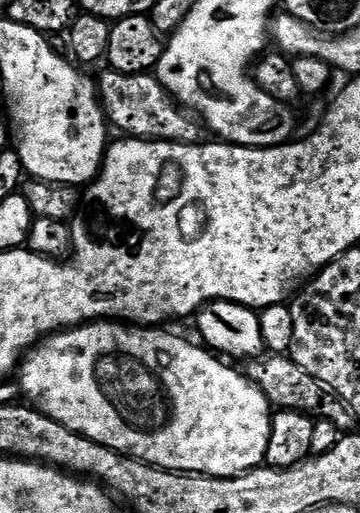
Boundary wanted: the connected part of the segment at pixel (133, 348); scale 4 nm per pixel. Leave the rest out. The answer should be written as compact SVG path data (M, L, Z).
M93 321L79 327L65 329L57 334L49 335L36 344L31 351L25 354L19 368L20 387L29 404L41 411L46 417L58 421L58 425L66 425L79 435L85 435L103 447L114 449L131 459L140 459L152 467L161 467L164 471L180 471L183 475L205 475L219 479L233 479L245 475L247 471L261 466L267 457L267 446L270 445L270 435L274 408L267 397L259 390L255 383L246 374L235 371L223 358L217 357L211 350L203 346L195 347L187 343L180 335L171 335L168 329L149 329L129 325L123 321Z

